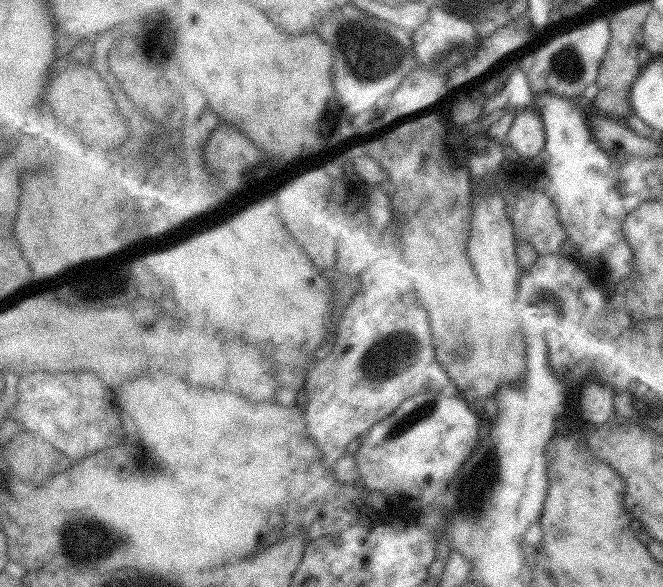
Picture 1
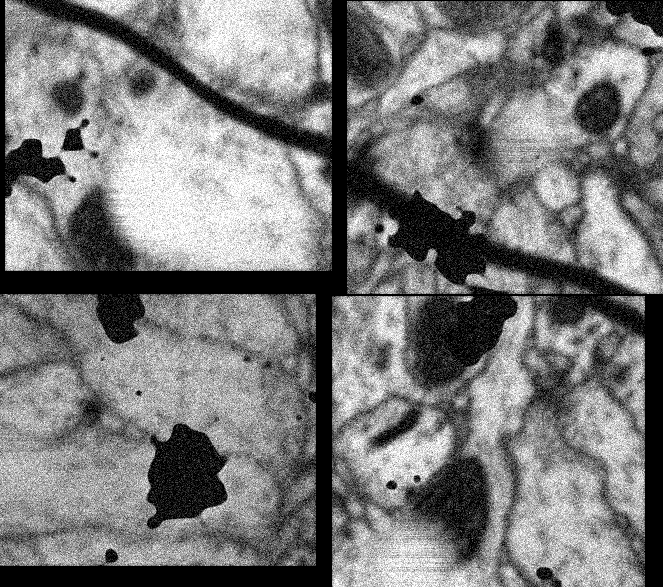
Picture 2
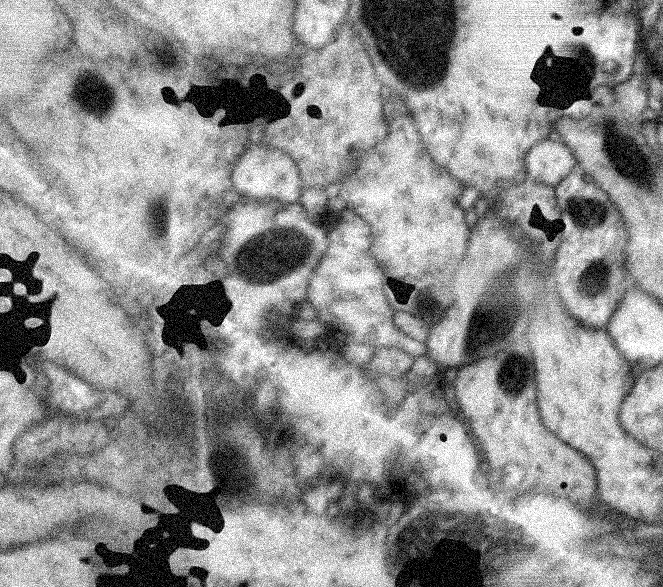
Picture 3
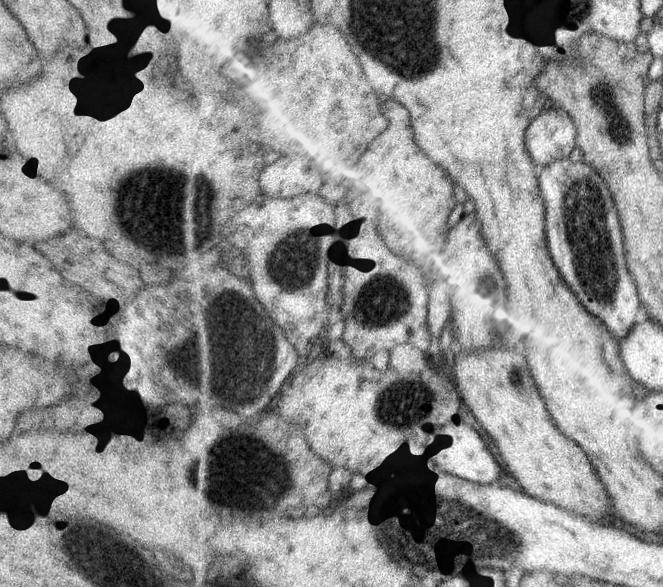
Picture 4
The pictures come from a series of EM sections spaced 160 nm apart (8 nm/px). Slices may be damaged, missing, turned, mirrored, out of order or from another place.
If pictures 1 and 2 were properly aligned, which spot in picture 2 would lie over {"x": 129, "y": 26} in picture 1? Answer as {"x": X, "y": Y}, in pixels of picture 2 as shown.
{"x": 141, "y": 14}

